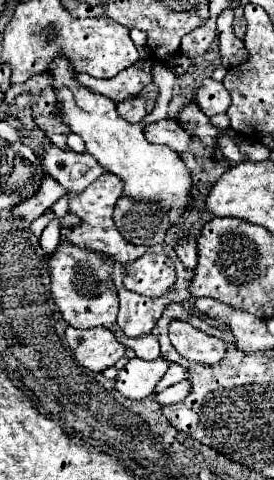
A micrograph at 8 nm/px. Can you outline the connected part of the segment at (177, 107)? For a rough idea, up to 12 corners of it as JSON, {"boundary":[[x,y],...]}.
{"boundary":[[173,95],[169,101],[167,119],[175,115],[183,109],[189,99],[185,95]]}

